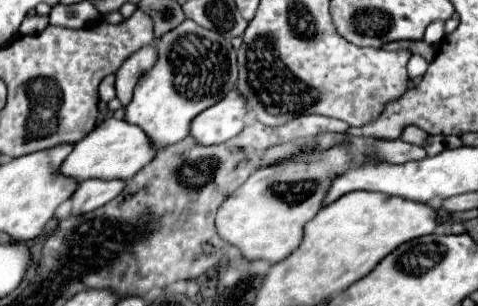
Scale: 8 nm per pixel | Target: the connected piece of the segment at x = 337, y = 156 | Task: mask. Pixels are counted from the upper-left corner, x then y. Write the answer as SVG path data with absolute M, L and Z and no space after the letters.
M349 137L349 145L343 149L331 149L323 157L299 157L301 161L281 161L279 165L263 167L255 171L239 189L235 189L217 209L217 233L223 241L237 247L247 261L277 263L291 255L303 237L303 225L311 221L321 209L323 193L335 173L343 173L351 161L387 161L407 163L423 159L427 153L421 145L411 145L401 139L379 141Z

